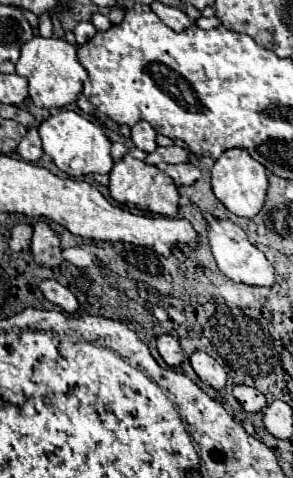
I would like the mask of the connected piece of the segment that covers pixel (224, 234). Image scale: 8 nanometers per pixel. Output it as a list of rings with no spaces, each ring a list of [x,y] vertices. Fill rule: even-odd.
[[[217,219],[213,225],[207,227],[209,231],[209,241],[213,249],[213,257],[225,277],[229,277],[235,283],[245,283],[245,285],[257,285],[257,287],[273,287],[275,285],[275,269],[265,257],[263,251],[259,251],[253,243],[249,243],[245,231],[237,227],[235,223],[227,219]]]

